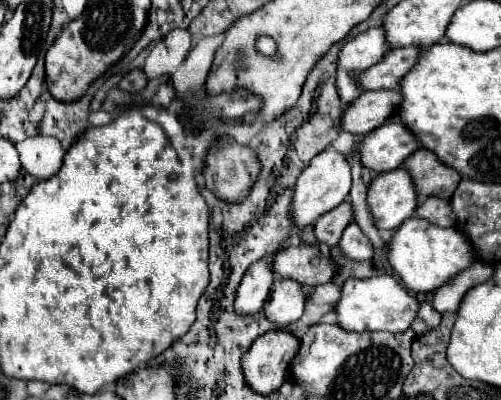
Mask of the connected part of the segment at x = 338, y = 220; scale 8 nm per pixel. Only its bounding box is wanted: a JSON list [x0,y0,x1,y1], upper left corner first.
[315,201,353,247]

